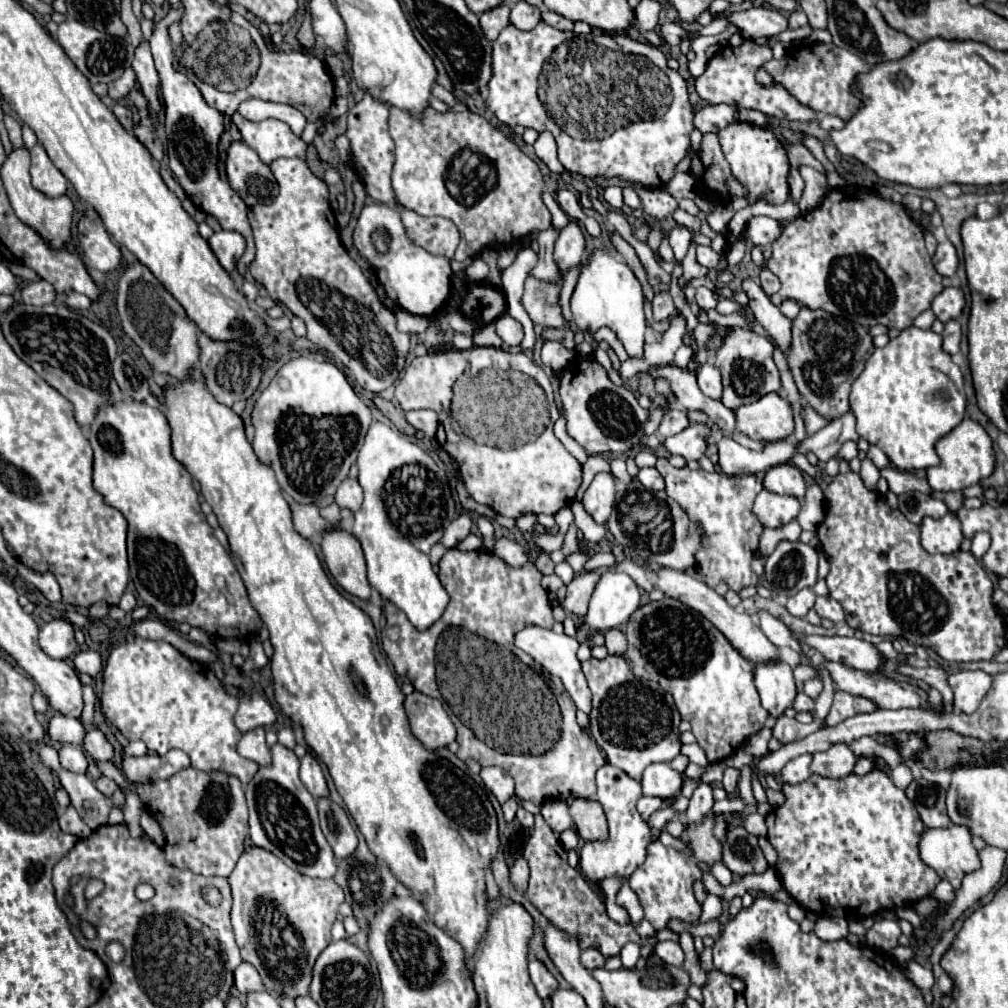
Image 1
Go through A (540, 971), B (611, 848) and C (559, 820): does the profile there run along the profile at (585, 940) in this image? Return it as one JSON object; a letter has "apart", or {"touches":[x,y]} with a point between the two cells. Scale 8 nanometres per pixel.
{"A":"apart","B":{"touches":[586,878]},"C":{"touches":[548,824]}}

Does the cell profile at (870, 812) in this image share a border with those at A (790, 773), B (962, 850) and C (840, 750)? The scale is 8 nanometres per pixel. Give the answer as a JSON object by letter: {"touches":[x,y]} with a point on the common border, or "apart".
{"A":{"touches":[797,784]},"B":{"touches":[921,858]},"C":{"touches":[829,777]}}

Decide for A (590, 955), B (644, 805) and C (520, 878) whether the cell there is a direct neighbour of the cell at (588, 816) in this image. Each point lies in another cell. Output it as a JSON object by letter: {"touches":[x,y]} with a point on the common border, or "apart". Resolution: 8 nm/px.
{"A":"apart","B":"apart","C":"apart"}

